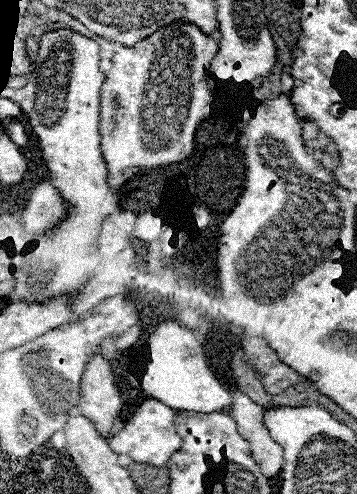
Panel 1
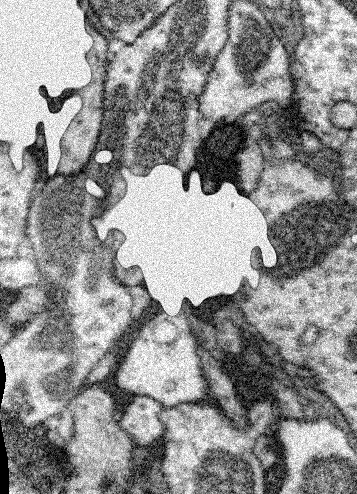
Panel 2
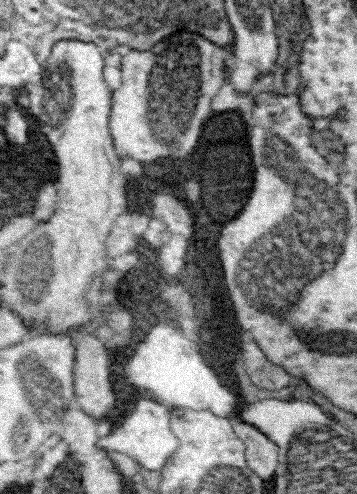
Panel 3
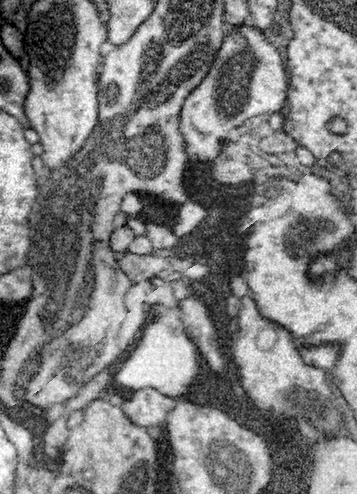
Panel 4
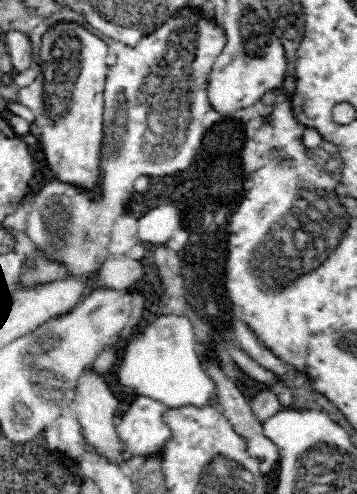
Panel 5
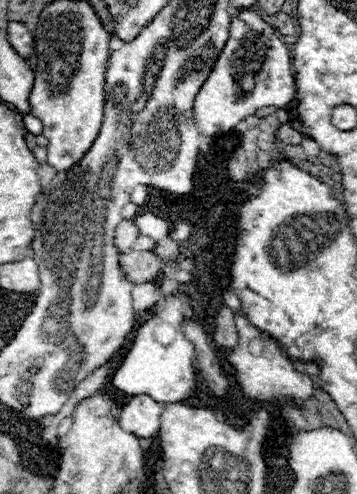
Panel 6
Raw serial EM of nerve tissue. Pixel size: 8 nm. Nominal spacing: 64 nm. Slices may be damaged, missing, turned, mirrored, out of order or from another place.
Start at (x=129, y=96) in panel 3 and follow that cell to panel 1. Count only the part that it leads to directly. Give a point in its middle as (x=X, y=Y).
(x=164, y=77)

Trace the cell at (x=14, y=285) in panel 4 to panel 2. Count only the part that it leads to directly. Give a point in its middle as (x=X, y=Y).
(x=15, y=274)

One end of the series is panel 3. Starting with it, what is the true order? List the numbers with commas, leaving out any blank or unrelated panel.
3, 1, 5, 2, 6, 4

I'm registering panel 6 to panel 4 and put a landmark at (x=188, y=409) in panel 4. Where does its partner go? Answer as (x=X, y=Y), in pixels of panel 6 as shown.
(x=180, y=414)

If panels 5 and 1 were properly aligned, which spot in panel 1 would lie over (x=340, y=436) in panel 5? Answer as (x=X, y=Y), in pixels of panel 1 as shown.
(x=346, y=438)

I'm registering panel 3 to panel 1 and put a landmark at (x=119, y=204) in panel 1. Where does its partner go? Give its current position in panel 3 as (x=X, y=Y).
(x=125, y=206)

